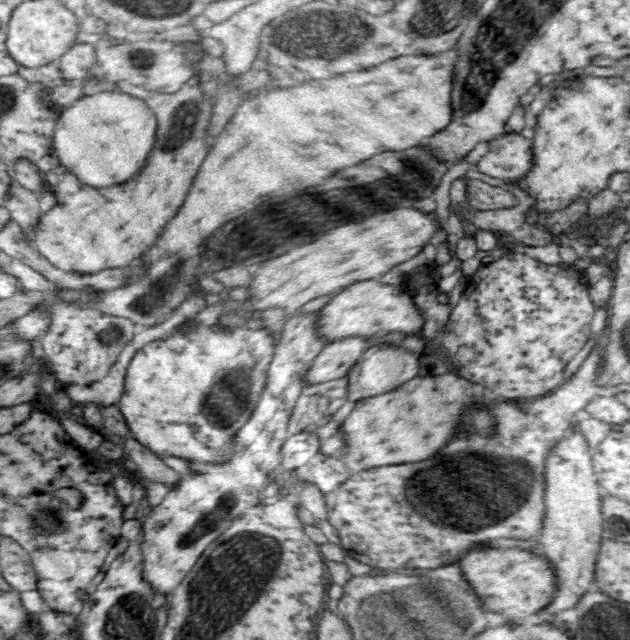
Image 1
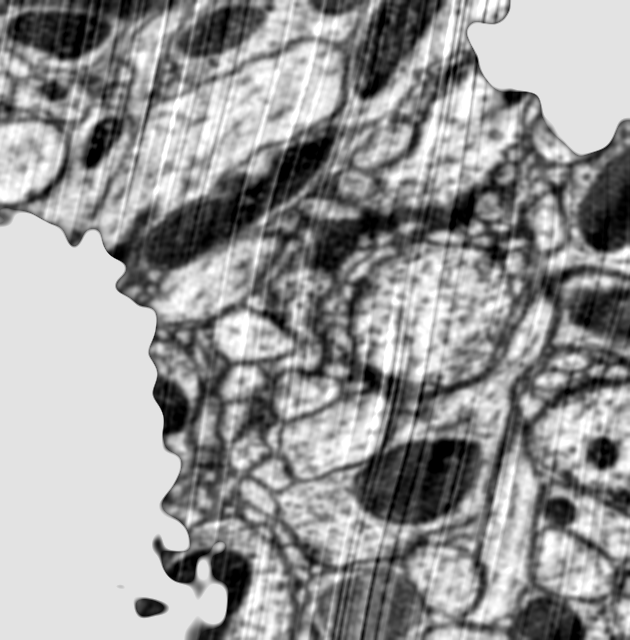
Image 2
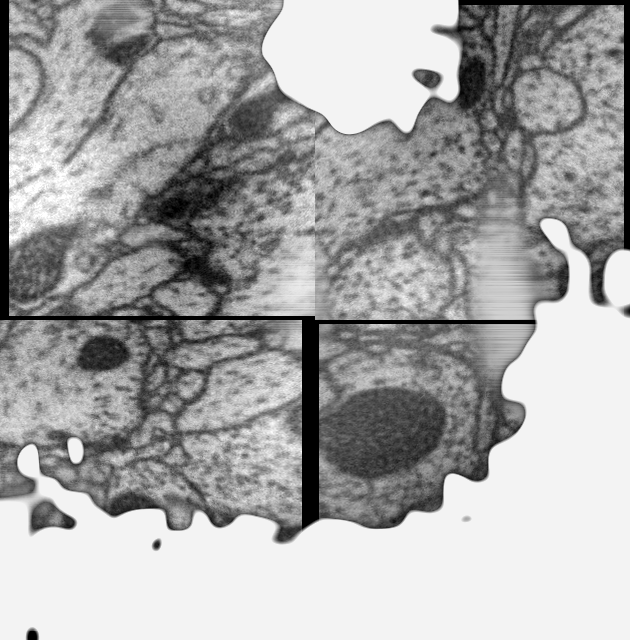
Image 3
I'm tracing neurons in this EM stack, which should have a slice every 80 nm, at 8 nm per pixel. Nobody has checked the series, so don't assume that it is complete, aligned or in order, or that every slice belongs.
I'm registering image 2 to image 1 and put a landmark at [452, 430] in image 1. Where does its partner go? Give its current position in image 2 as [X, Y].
[400, 431]

